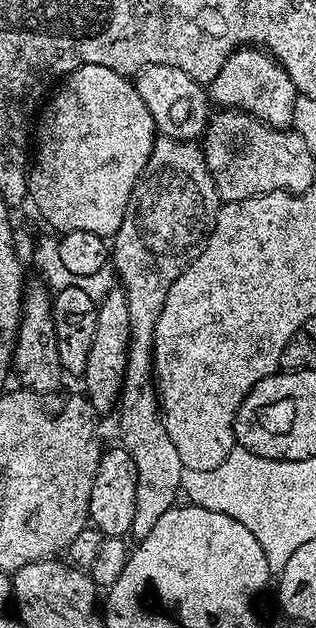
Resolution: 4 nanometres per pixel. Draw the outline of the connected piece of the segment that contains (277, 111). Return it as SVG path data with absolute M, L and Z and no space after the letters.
M243 47L233 53L227 58L218 76L212 79L212 82L208 85L208 92L211 100L215 104L216 102L218 103L216 104L217 106L224 109L246 111L249 115L254 116L256 119L272 127L286 129L291 126L293 121L294 101L297 97L294 83L290 81L288 71L262 49Z

